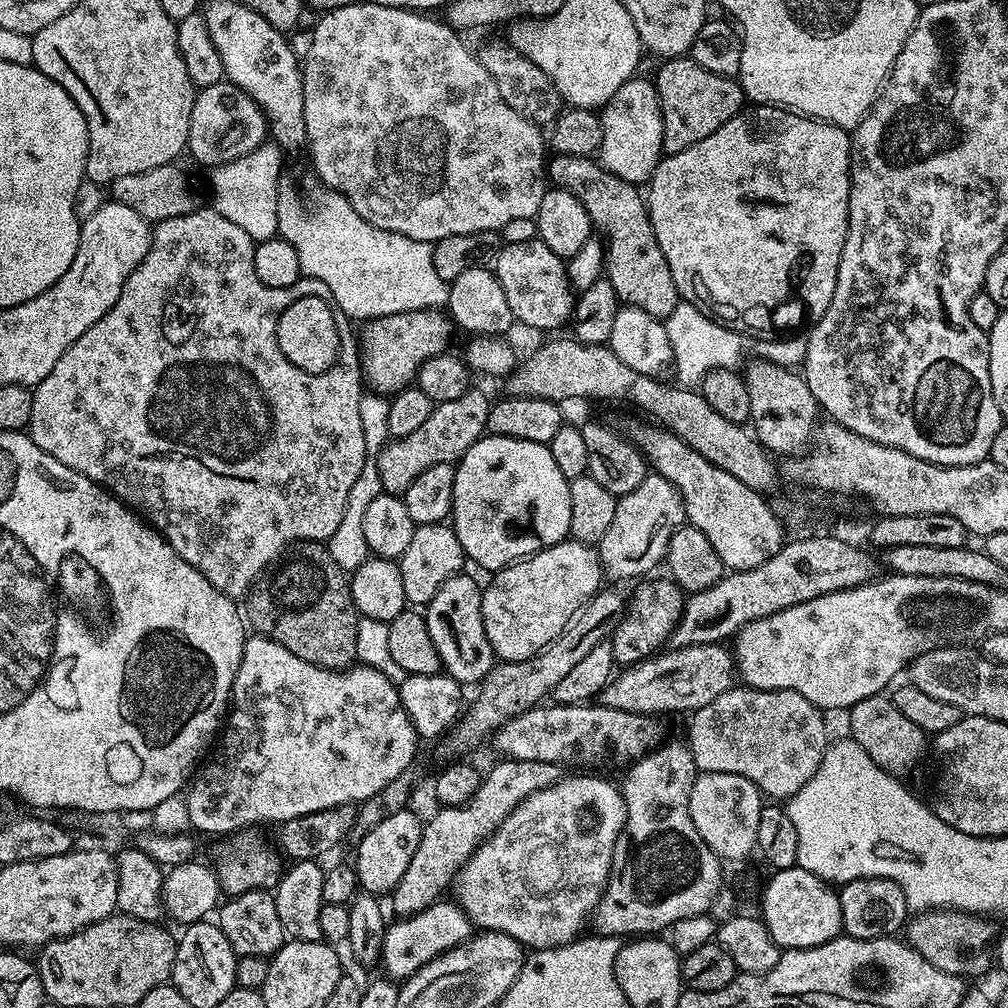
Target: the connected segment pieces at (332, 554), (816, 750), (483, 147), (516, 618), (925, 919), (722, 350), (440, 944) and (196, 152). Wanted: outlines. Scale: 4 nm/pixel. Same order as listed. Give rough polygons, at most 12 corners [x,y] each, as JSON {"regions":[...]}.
{"regions":[[[360,397],[369,455],[350,486],[338,530],[326,542],[351,574],[370,558],[362,517],[384,492],[375,457],[390,439],[389,397]],[[733,686],[691,713],[697,773],[738,774],[769,801],[828,749],[794,690]],[[330,8],[306,152],[376,228],[533,218],[546,140],[443,19]],[[565,538],[482,588],[500,662],[554,642],[601,591],[600,553]],[[929,910],[907,943],[951,976],[980,976],[998,932],[971,912]],[[681,302],[663,321],[677,385],[745,363],[745,337]],[[441,898],[385,927],[380,964],[393,981],[473,935]],[[227,80],[199,89],[187,151],[206,168],[254,151],[267,120]]]}

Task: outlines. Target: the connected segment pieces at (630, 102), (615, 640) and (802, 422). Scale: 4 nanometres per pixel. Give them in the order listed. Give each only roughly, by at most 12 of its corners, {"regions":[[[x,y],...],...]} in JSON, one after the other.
{"regions":[[[633,78],[598,112],[598,163],[637,186],[664,152],[656,85]],[[670,578],[630,592],[610,643],[617,665],[663,649],[686,596]],[[757,358],[743,369],[755,438],[803,453],[818,413],[803,375]]]}

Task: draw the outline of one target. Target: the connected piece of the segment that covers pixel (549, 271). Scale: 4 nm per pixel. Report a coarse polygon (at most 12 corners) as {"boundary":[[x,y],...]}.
{"boundary":[[539,238],[504,244],[494,271],[517,321],[569,323],[565,261]]}

